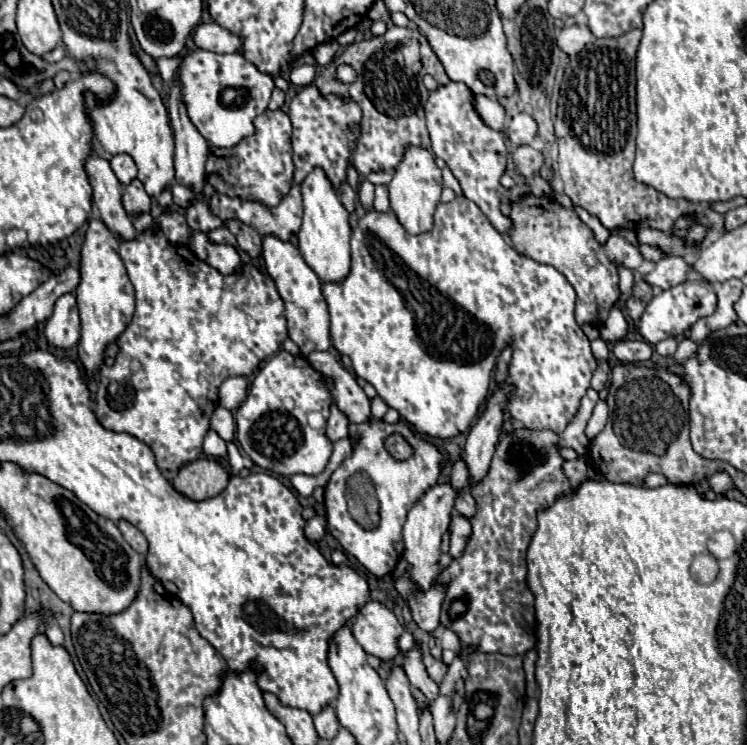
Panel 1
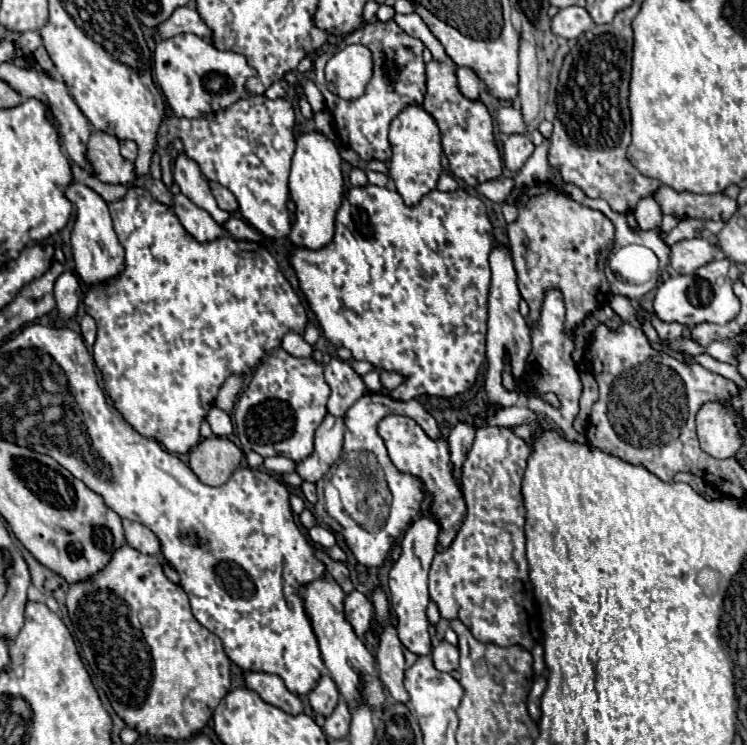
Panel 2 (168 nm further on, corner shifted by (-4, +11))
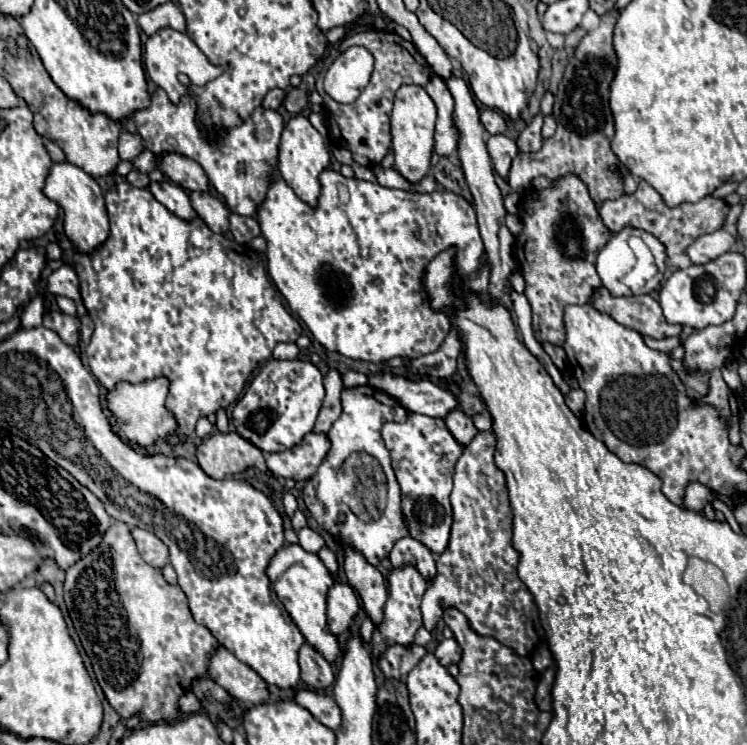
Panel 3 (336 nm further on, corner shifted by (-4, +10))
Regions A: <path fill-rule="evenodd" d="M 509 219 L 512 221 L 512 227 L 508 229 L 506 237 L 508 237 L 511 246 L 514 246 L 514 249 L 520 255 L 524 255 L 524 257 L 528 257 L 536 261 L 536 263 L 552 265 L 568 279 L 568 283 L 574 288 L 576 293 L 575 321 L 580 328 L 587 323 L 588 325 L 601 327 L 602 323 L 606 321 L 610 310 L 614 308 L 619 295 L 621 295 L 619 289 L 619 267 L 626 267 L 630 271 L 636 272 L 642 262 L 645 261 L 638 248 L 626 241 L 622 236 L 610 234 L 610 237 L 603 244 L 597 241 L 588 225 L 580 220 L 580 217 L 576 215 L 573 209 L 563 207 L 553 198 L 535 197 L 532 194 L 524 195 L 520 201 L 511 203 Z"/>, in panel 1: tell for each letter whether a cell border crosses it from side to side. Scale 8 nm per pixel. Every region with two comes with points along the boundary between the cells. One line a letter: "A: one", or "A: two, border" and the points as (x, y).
A: one

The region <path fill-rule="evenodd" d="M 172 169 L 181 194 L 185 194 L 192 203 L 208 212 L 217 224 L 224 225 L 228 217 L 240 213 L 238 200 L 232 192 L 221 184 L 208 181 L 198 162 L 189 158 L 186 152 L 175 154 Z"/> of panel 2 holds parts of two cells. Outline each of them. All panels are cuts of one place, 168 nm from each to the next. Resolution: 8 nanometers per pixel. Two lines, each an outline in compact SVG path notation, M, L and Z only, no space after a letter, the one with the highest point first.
M183 151L172 158L172 169L174 181L180 188L181 194L185 194L192 203L208 212L217 224L224 225L224 221L231 214L219 208L212 195L209 181L204 177L198 162L189 158Z
M209 181L209 185L212 195L221 210L225 210L225 212L228 212L231 215L240 213L238 200L236 200L232 192L229 192L227 188L224 188L224 186L221 186L221 184L216 182Z

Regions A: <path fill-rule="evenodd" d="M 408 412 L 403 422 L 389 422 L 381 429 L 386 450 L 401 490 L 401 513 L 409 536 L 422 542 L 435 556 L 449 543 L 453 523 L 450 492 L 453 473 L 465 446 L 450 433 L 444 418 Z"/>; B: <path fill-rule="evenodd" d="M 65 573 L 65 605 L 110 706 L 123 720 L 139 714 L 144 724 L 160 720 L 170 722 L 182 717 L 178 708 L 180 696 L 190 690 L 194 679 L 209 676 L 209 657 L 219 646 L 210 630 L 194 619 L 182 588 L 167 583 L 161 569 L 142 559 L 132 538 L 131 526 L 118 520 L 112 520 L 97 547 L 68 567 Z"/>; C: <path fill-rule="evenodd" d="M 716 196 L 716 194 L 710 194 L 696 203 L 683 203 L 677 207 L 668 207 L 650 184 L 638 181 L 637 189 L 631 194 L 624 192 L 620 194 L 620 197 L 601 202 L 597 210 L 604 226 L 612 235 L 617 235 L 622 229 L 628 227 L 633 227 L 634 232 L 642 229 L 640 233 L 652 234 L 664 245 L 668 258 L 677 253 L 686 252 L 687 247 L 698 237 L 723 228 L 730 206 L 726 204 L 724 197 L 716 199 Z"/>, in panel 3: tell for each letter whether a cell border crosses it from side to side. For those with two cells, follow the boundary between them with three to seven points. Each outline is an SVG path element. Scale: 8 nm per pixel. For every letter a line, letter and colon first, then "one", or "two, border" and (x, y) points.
A: one
B: one
C: one

